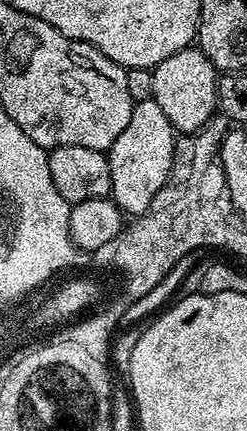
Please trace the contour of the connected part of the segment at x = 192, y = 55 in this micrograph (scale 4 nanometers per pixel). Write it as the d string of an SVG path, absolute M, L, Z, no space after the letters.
M188 47L169 55L151 70L153 75L153 100L169 119L176 134L196 133L210 117L215 116L219 103L217 87L219 77L215 65L197 47Z

